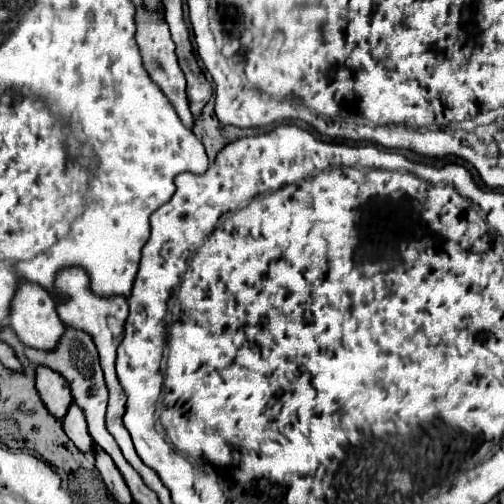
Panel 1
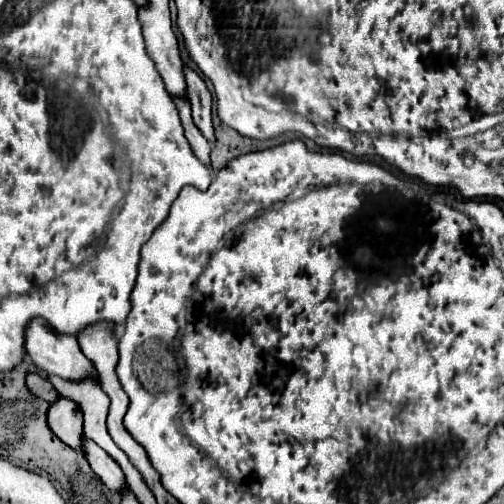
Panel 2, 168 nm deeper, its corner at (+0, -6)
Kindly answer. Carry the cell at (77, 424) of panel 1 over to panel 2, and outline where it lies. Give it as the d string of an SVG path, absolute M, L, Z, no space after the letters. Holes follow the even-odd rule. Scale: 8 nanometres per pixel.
M84 441L84 455L92 467L92 471L102 479L102 483L112 491L112 493L122 493L126 491L126 481L124 481L124 473L120 469L120 465L96 443L92 441Z

